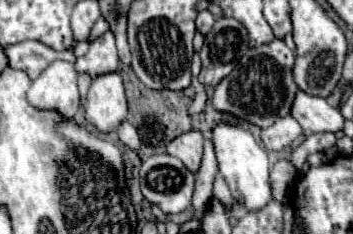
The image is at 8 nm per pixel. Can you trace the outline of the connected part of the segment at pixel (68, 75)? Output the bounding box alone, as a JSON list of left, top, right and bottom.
[27,63,79,119]

